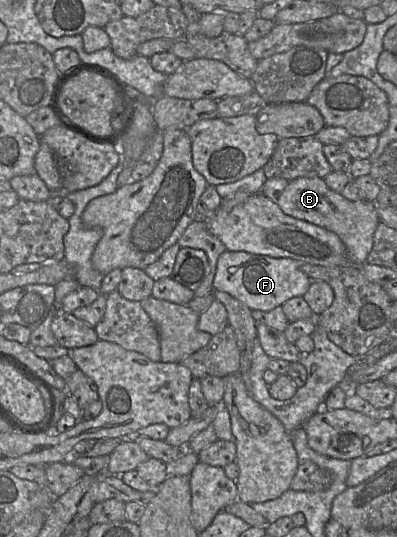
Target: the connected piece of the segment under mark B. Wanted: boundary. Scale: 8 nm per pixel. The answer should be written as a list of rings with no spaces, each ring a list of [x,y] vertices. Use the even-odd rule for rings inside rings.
[[[300,177],[289,181],[276,203],[286,215],[336,233],[346,246],[353,265],[366,263],[373,247],[374,233],[381,221],[376,203],[369,200],[350,201],[341,193],[331,190],[323,178],[316,177]]]

